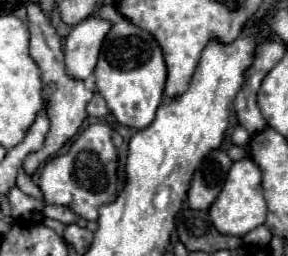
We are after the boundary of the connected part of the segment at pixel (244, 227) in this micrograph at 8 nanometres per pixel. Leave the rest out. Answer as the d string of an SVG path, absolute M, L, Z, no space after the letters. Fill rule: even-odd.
M241 159L231 165L225 185L223 185L215 205L211 205L209 215L211 215L213 225L219 229L219 233L237 235L237 237L243 237L251 229L265 223L267 205L265 205L263 191L261 191L261 169L259 169L259 165L255 165L253 159Z

